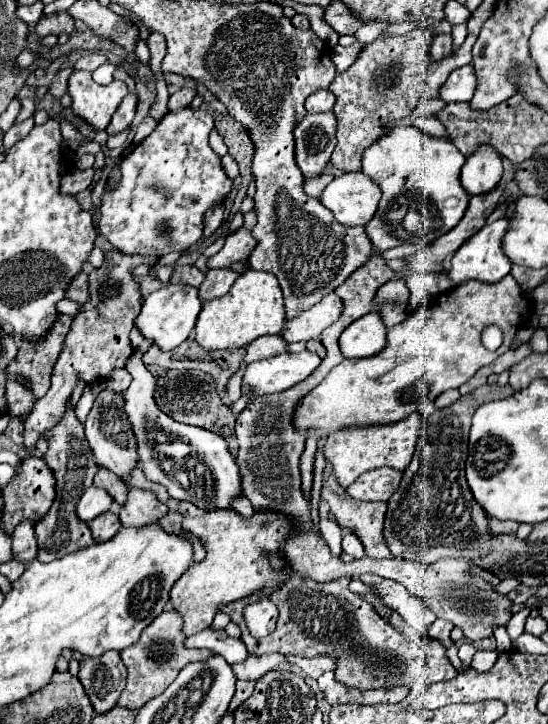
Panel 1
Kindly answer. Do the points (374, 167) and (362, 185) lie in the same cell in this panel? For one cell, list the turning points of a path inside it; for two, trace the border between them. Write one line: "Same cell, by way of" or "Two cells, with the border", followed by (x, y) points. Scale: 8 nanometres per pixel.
Two cells, with the border (361, 170), (368, 177), (371, 177), (382, 190), (378, 210), (374, 218), (369, 223), (366, 223), (365, 227)

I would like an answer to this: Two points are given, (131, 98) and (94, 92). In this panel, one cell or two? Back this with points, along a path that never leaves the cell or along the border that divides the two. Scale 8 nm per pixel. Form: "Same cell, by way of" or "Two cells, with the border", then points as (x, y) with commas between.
Two cells, with the border (106, 130), (116, 109), (118, 109), (124, 97), (129, 93)

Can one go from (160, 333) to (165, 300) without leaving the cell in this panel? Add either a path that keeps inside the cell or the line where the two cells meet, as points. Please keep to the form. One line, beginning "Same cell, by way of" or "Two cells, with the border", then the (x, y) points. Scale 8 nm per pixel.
Same cell, by way of (157, 333)

